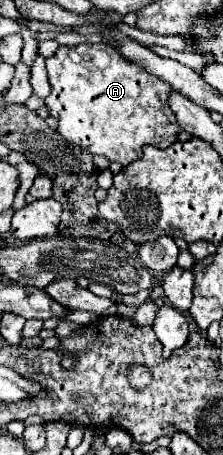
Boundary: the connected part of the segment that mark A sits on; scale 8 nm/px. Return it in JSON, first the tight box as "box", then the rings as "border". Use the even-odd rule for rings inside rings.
{"box":[46,44,182,166],"border":[[[108,44],[60,46],[58,52],[46,60],[46,70],[52,86],[52,92],[46,98],[46,106],[50,116],[58,120],[58,134],[66,142],[80,146],[94,156],[98,154],[110,162],[128,166],[142,156],[142,146],[154,144],[158,148],[168,148],[178,140],[178,134],[182,132],[180,124],[176,122],[176,114],[168,106],[168,84],[148,76],[148,72],[140,72],[136,64],[128,64],[128,60],[116,56],[116,50]]]}

